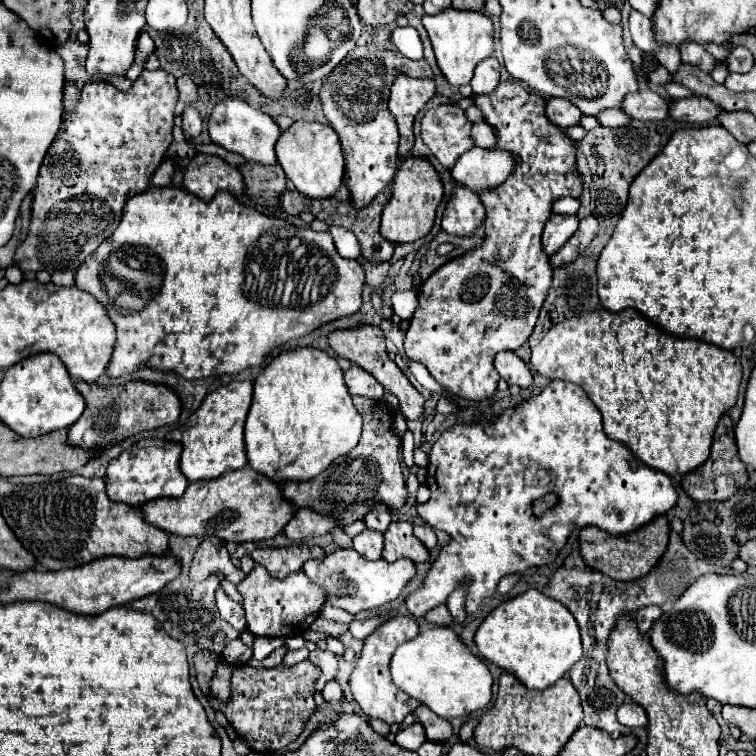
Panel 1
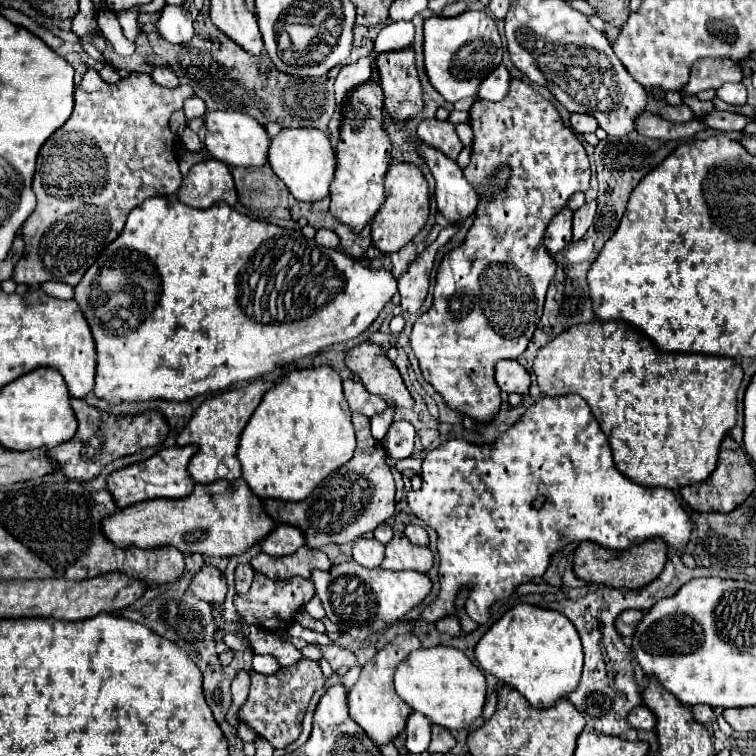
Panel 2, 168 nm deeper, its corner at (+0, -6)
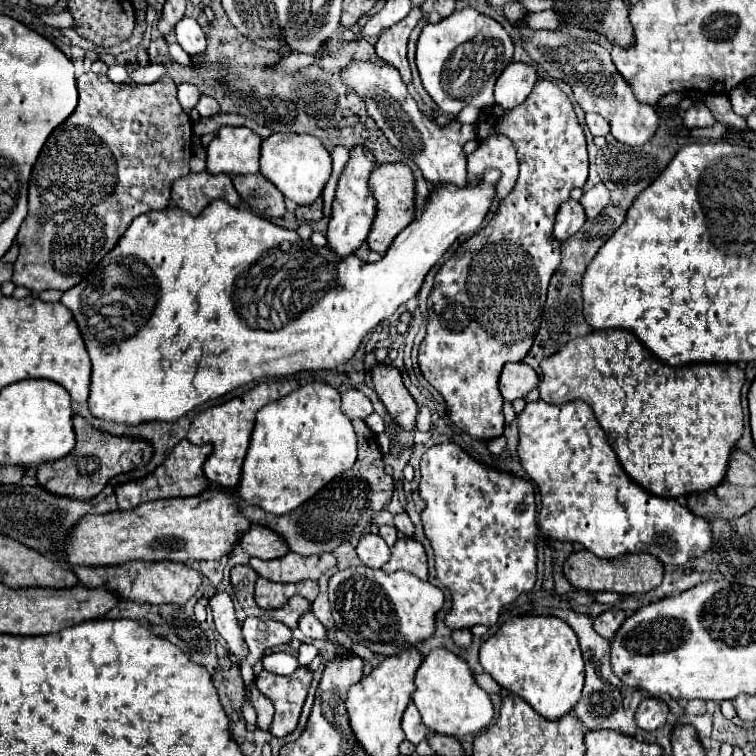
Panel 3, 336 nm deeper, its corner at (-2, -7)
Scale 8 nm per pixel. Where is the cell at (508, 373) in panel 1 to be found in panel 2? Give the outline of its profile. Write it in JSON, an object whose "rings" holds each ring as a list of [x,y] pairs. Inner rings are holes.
{"rings":[[[500,360],[496,364],[496,382],[504,392],[526,394],[530,388],[530,374],[516,360]]]}

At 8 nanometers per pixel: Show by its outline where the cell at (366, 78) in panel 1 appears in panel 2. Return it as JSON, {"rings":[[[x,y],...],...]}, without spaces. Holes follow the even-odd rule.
{"rings":[[[372,78],[356,86],[344,100],[340,138],[336,144],[336,176],[330,186],[330,212],[360,232],[384,204],[384,178],[392,162],[392,144],[382,126],[382,86]]]}

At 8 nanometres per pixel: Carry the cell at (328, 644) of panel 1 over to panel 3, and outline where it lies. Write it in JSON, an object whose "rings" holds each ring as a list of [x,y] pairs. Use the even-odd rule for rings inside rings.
{"rings":[[[304,613],[300,619],[298,619],[298,629],[308,637],[308,639],[324,639],[326,637],[326,627],[316,619],[314,613]]]}

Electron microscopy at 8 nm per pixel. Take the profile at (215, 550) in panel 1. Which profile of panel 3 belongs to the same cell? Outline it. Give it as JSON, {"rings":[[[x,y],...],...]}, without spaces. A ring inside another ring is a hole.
{"rings":[[[216,593],[210,599],[210,609],[214,615],[216,631],[224,637],[224,641],[228,643],[228,651],[236,657],[236,667],[240,667],[242,659],[246,657],[246,643],[242,643],[242,633],[234,615],[232,599],[226,593]]]}

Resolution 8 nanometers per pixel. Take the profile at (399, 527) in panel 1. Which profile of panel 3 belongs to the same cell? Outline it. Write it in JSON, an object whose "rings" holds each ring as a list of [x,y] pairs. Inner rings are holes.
{"rings":[[[410,537],[398,539],[392,547],[392,559],[382,569],[386,573],[394,573],[394,571],[402,569],[402,571],[408,571],[408,573],[416,575],[418,579],[426,581],[428,579],[428,563],[426,563],[424,547]]]}

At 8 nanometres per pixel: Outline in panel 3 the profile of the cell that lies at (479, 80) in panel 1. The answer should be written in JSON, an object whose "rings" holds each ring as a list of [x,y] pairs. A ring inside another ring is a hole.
{"rings":[[[510,63],[504,69],[504,73],[498,77],[494,91],[496,103],[502,109],[514,109],[530,95],[536,81],[538,81],[538,71],[532,65]]]}

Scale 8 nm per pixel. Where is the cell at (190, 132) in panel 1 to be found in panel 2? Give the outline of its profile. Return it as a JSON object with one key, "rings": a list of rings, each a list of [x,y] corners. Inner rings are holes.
{"rings":[[[198,96],[188,98],[188,102],[184,102],[184,114],[186,114],[186,118],[204,118],[206,106]]]}

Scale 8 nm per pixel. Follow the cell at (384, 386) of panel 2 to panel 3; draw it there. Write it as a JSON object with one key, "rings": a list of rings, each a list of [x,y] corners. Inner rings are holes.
{"rings":[[[378,363],[372,369],[372,383],[392,419],[406,431],[416,429],[418,405],[412,399],[412,395],[406,391],[400,371],[396,367]]]}

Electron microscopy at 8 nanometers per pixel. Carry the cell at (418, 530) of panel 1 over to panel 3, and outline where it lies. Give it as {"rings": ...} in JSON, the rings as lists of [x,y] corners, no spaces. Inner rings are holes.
{"rings":[[[400,513],[400,515],[394,515],[394,527],[404,533],[406,537],[412,537],[412,531],[414,531],[414,525],[410,521],[410,517],[406,513]]]}

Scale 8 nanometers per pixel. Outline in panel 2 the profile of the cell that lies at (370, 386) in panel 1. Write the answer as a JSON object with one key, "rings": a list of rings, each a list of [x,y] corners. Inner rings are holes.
{"rings":[[[356,378],[344,380],[344,396],[350,404],[352,412],[360,412],[368,418],[372,418],[378,412],[386,410],[386,402],[374,394],[370,394],[364,384],[360,384]]]}

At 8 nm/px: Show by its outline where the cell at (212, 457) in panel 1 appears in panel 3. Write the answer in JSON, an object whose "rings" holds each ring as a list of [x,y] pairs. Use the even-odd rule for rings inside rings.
{"rings":[[[292,377],[278,379],[278,381],[264,381],[264,383],[258,383],[254,389],[250,389],[248,393],[244,393],[242,397],[236,397],[236,399],[216,405],[216,407],[208,407],[206,411],[196,415],[196,419],[192,421],[190,431],[188,431],[188,441],[194,445],[206,445],[206,443],[214,445],[212,455],[204,463],[204,473],[212,485],[220,485],[226,489],[234,489],[238,485],[240,469],[242,469],[242,463],[244,463],[244,457],[248,451],[254,423],[256,423],[256,413],[264,405],[292,393],[298,387],[300,387],[298,381]]]}

